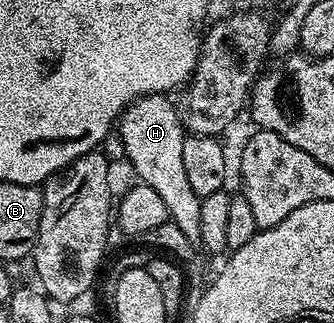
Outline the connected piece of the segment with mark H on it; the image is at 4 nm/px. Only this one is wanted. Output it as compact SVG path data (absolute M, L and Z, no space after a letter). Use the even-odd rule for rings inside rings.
M151 93L138 97L120 114L118 130L124 153L143 184L154 187L166 203L166 211L172 222L182 227L183 233L194 243L200 240L199 223L202 220L200 196L190 187L182 164L182 143L186 136L184 122L180 120L179 108L171 96Z

